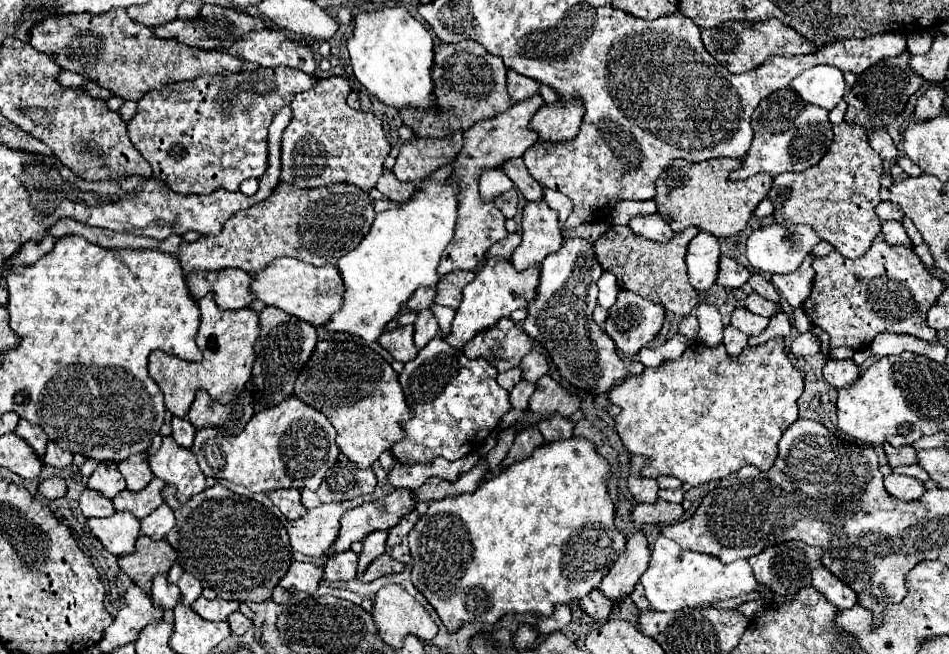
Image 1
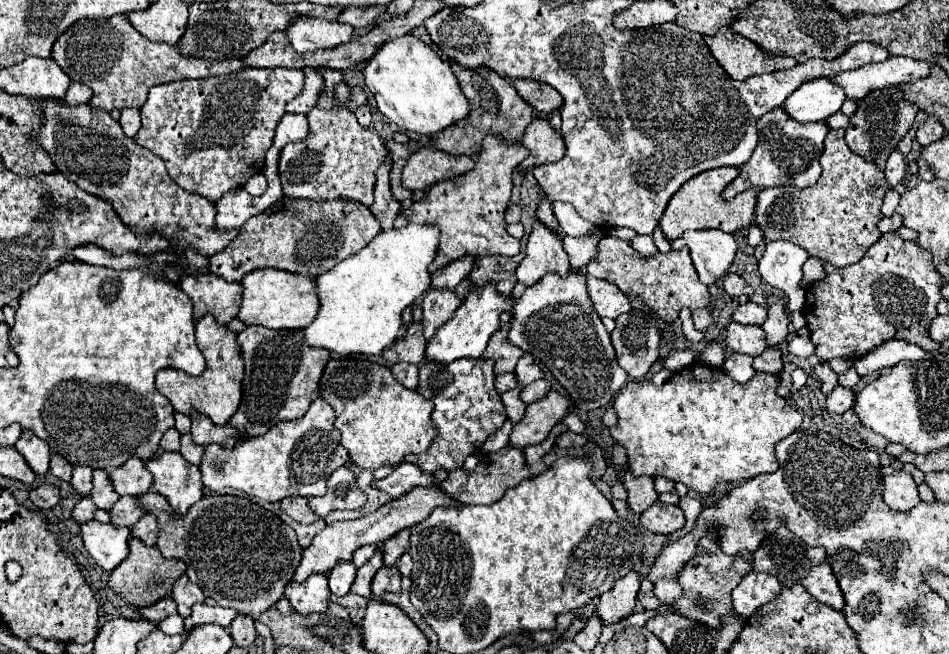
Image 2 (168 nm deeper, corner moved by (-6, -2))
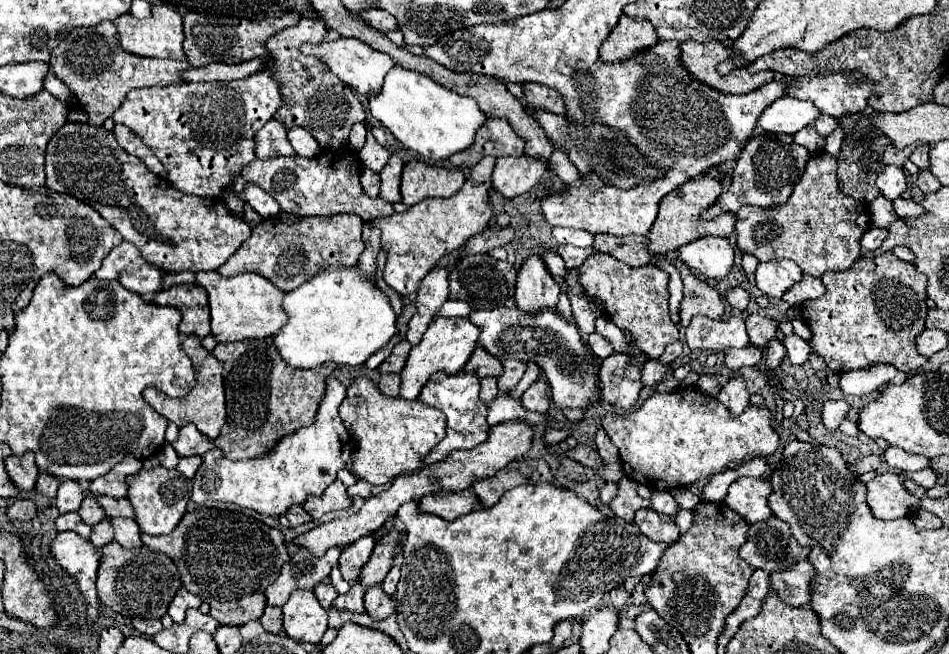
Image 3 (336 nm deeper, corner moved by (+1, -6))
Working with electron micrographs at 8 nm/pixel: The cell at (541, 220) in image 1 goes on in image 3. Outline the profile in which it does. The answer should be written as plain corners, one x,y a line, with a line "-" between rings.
539,255
525,257
517,271
515,301
525,311
541,311
543,307
555,307
559,301
557,283
549,277
549,269

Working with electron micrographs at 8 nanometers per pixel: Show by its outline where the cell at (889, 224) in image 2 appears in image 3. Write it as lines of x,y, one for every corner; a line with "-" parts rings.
871,227
863,237
861,237
861,247
867,251
875,251
881,247
883,239
887,237
887,229
879,229
879,227

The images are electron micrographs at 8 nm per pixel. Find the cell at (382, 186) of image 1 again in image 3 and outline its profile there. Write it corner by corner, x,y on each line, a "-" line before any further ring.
393,153
387,161
387,165
381,171
381,193
379,197
383,197
389,203
397,203
401,201
401,193
399,193
399,181
401,181
401,169
403,169
403,161

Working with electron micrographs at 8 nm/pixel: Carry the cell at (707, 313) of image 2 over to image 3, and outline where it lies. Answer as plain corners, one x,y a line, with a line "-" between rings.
693,317
687,327
687,345
689,349
705,349
705,351
723,351
727,347
745,347
749,343
749,335
745,329
745,321
741,317
731,319
709,319
709,317

